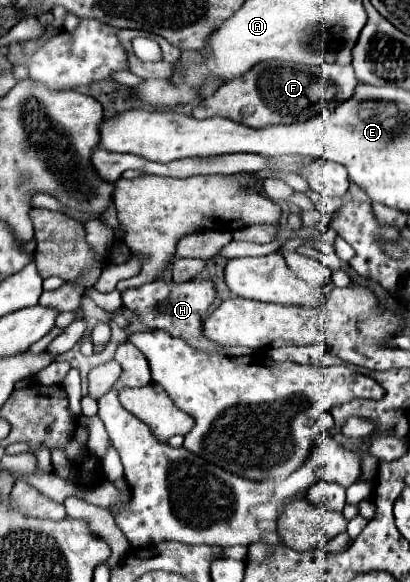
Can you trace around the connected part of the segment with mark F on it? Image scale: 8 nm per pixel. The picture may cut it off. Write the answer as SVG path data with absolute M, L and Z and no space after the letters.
M269 59L253 65L247 73L223 83L217 93L205 99L201 105L193 109L193 117L207 119L207 117L229 117L233 121L241 121L249 127L265 127L277 123L293 123L305 121L319 113L319 93L321 93L321 113L333 111L335 105L349 99L357 79L351 67L341 65L297 65L279 59Z

